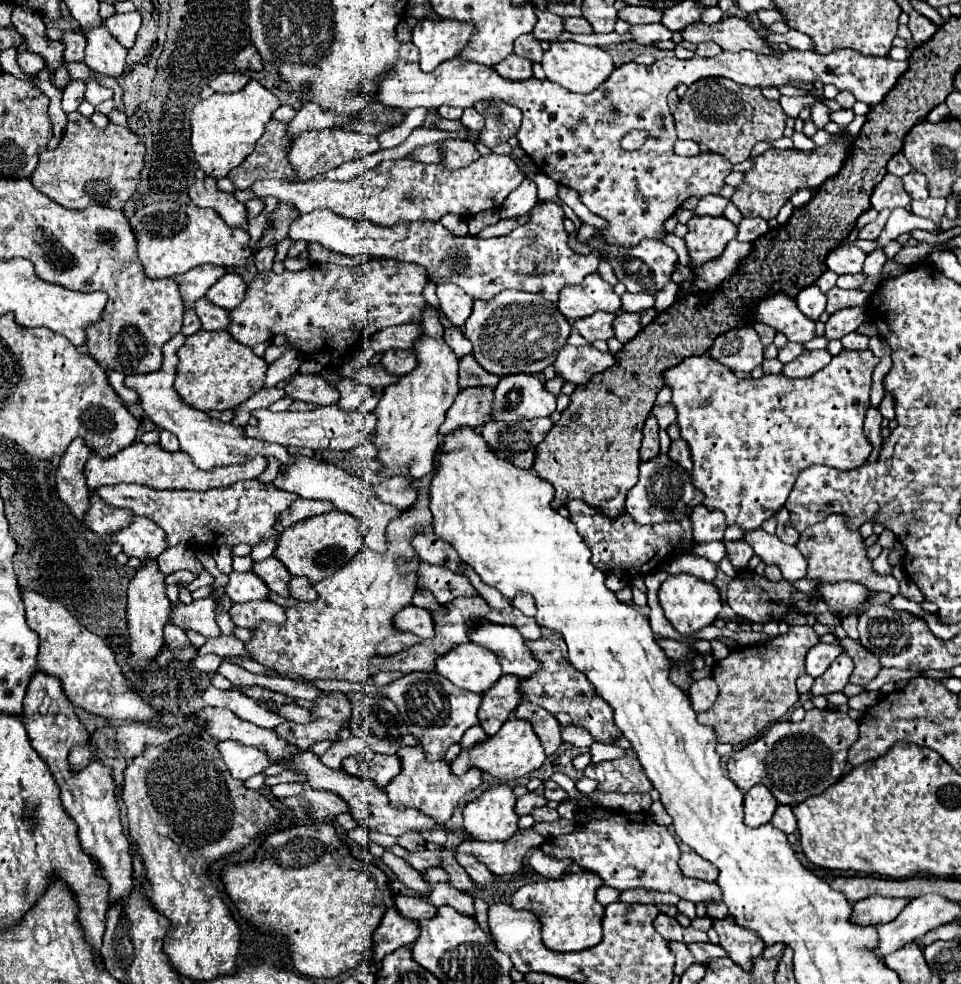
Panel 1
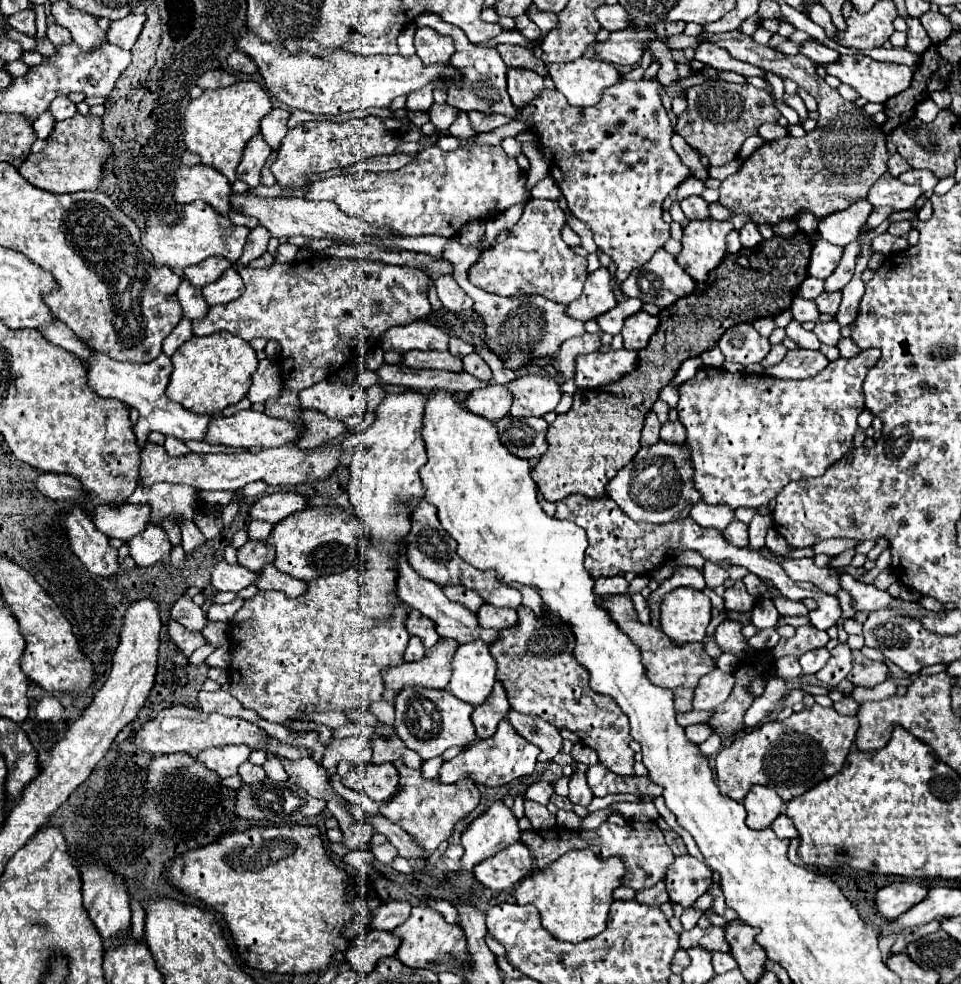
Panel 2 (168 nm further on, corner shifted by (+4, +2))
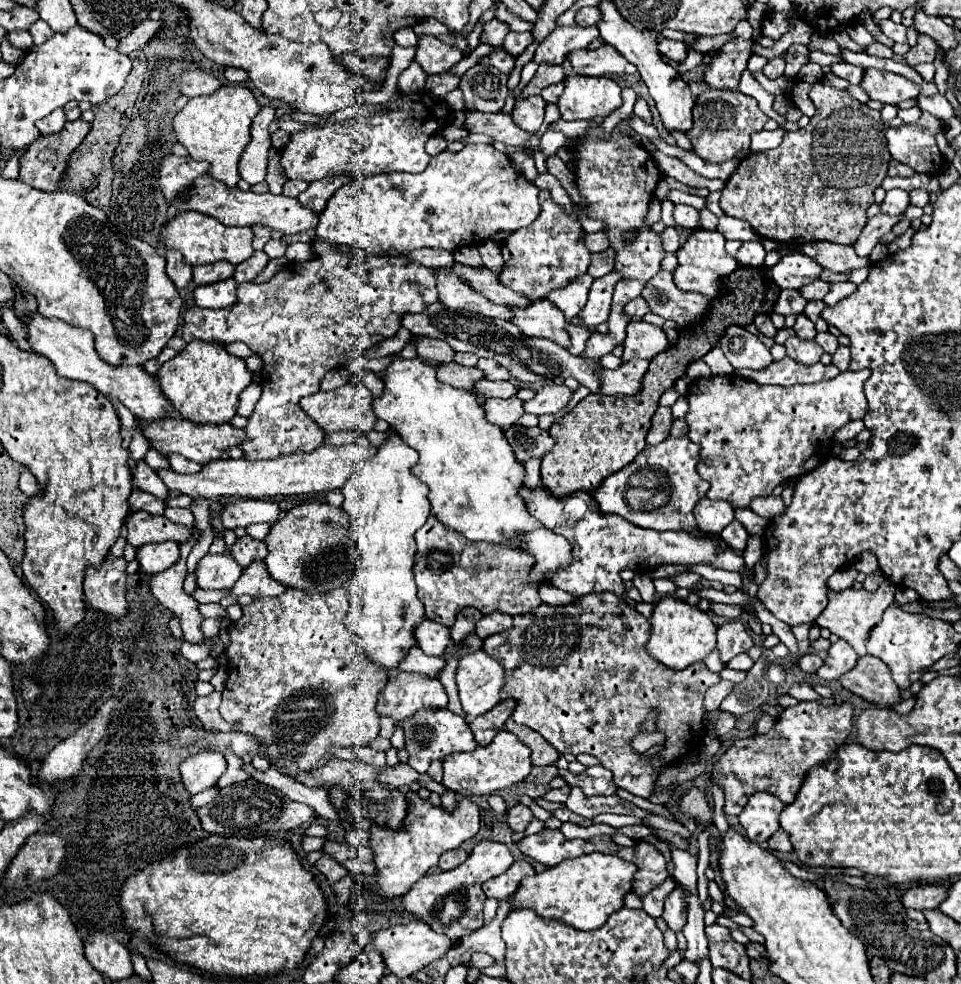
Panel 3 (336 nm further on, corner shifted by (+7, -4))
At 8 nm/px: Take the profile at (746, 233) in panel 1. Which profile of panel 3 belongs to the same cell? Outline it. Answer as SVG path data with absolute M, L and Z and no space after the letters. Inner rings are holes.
M745 241L745 243L739 247L735 259L737 259L739 265L743 265L743 267L763 267L765 255L767 255L767 253L765 253L765 249L763 249L763 245L761 245L759 241Z

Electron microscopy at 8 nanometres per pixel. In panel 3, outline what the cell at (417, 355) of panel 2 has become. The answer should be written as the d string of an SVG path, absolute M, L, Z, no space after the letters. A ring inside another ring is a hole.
M447 363L437 367L437 379L443 383L449 383L457 389L471 391L479 379L483 379L483 371L477 367L463 367L459 363Z

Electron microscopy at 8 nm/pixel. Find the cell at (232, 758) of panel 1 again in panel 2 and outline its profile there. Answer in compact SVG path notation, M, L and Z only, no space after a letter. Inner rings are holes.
M230 745L230 747L212 747L198 753L198 759L210 769L216 771L222 779L238 775L238 767L248 761L250 747Z

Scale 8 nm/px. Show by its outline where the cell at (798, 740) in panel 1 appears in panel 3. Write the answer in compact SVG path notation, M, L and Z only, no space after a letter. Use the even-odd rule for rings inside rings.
M819 701L797 703L787 707L767 735L737 739L713 767L713 781L725 789L727 815L739 815L749 797L759 791L773 793L785 805L795 801L805 773L835 757L835 749L845 743L853 729L853 705L843 701L835 705L821 705Z

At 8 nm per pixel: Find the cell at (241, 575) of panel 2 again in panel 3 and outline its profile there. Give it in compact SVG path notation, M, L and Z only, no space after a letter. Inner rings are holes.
M207 553L197 563L197 585L201 589L231 589L241 577L243 567L231 555L213 555Z

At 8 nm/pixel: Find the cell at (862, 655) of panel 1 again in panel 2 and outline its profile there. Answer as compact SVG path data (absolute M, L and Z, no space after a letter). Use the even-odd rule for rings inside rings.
M858 649L852 651L854 655L854 667L848 673L848 679L858 687L874 687L882 683L888 677L888 667L880 661L872 661L864 657Z

